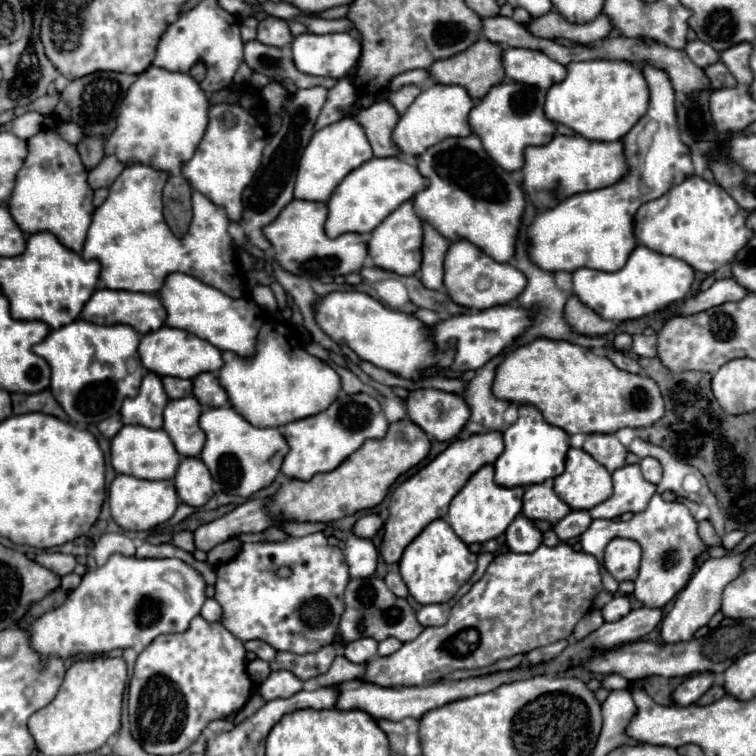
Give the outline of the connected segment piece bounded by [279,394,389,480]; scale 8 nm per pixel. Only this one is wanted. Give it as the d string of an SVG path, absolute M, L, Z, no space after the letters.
M341 394L327 410L279 428L291 448L285 456L281 472L295 480L311 480L319 472L331 472L357 452L365 440L383 438L387 428L389 422L375 398L369 394Z

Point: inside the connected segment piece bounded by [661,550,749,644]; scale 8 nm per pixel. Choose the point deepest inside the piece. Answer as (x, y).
(695, 605)

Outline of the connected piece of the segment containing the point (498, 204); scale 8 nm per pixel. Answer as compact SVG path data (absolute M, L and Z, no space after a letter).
M479 136L447 138L427 148L417 158L417 168L429 180L429 186L413 198L415 212L423 222L433 224L449 242L469 240L477 244L497 262L509 262L515 256L525 192L509 172L487 156Z

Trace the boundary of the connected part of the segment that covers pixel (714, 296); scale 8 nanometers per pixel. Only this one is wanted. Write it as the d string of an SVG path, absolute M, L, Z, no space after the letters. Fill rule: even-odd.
M725 278L725 280L715 280L715 284L705 290L705 292L699 292L697 296L681 302L677 308L675 308L675 314L697 314L697 312L703 312L703 310L709 310L709 308L715 308L715 306L721 306L725 302L737 302L737 300L743 300L747 296L747 290L741 288L741 284L737 284L737 280L733 278Z

